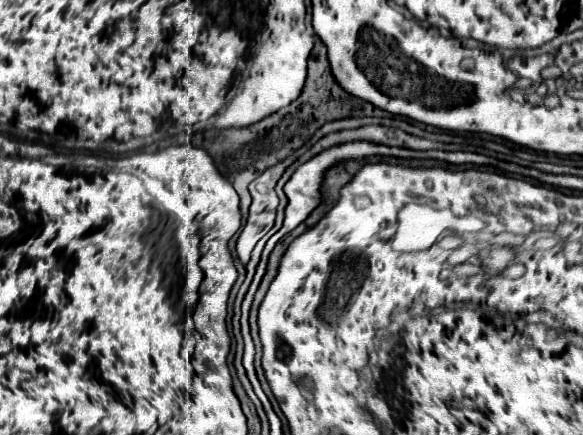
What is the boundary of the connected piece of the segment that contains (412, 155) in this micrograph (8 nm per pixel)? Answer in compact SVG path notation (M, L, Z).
M336 145L336 147L330 147L326 151L322 151L320 155L312 157L310 161L306 161L304 165L300 165L294 175L290 177L290 181L284 185L284 193L288 197L288 207L286 207L286 217L284 217L284 225L282 229L268 239L266 243L266 251L264 253L270 253L270 249L278 243L278 239L282 239L284 235L288 235L292 229L296 229L318 205L320 205L320 187L322 187L322 181L324 181L324 173L334 167L336 163L340 161L362 161L366 157L372 157L372 155L380 155L380 157L398 157L398 159L436 159L436 161L444 161L444 163L452 163L452 165L492 165L496 169L502 169L506 173L518 173L518 175L528 175L526 171L522 171L522 167L516 167L516 165L510 165L510 163L502 163L502 161L496 161L496 159L490 159L490 157L484 157L484 155L476 155L476 153L446 153L446 151L410 151L410 149L396 149L396 147L384 147L384 145Z

